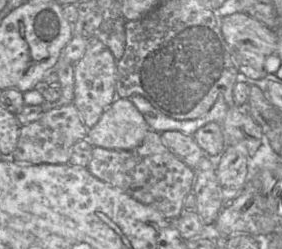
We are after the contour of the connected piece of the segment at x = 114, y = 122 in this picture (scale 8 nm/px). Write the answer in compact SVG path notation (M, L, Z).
M115 98L85 139L93 147L129 150L138 146L148 131L147 122L129 99Z

